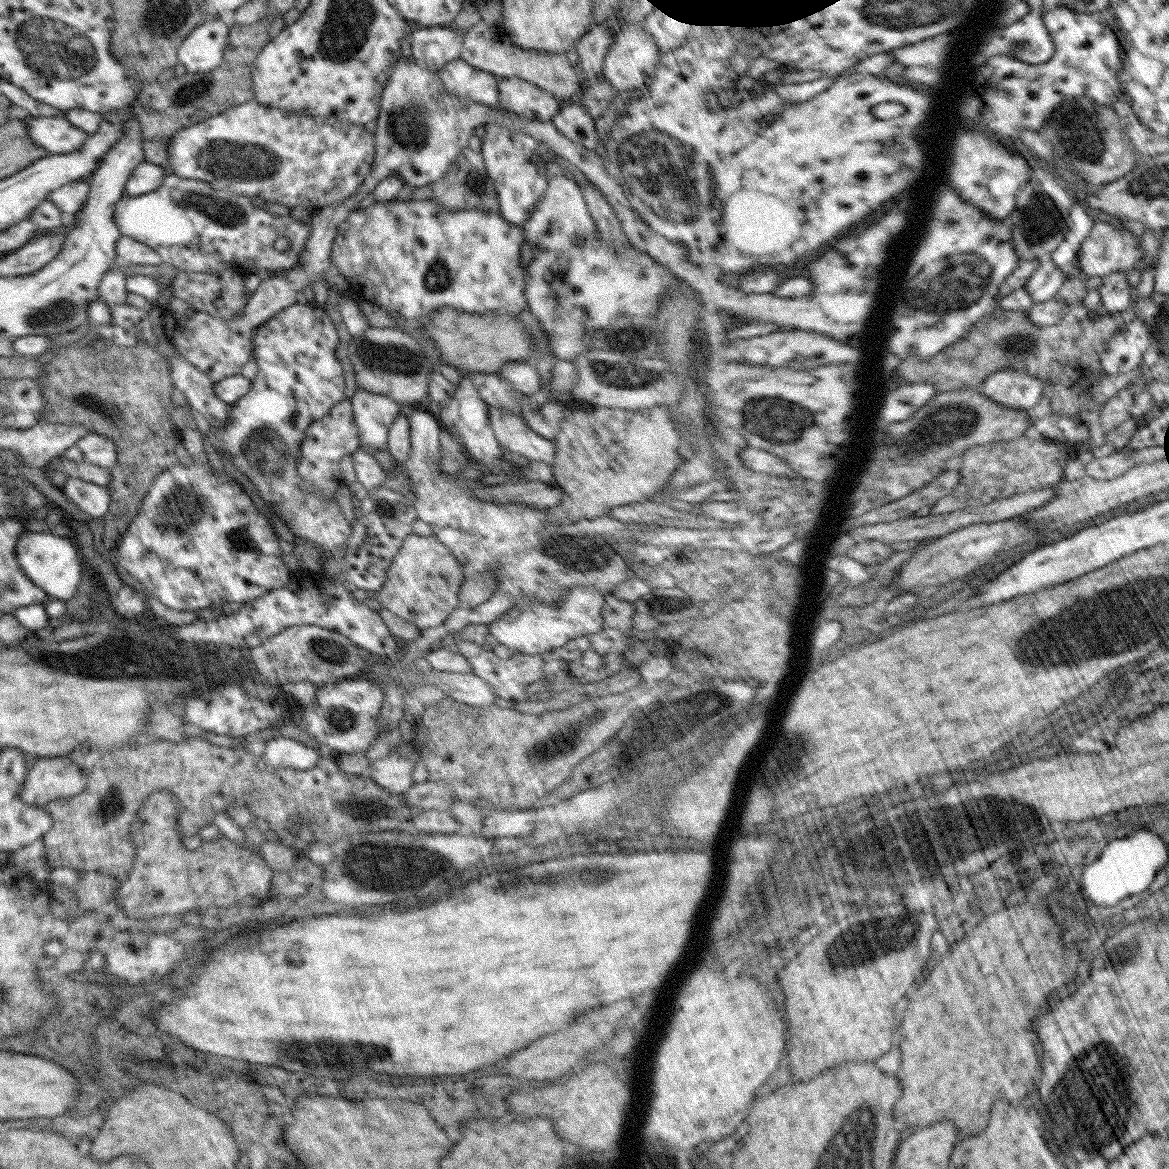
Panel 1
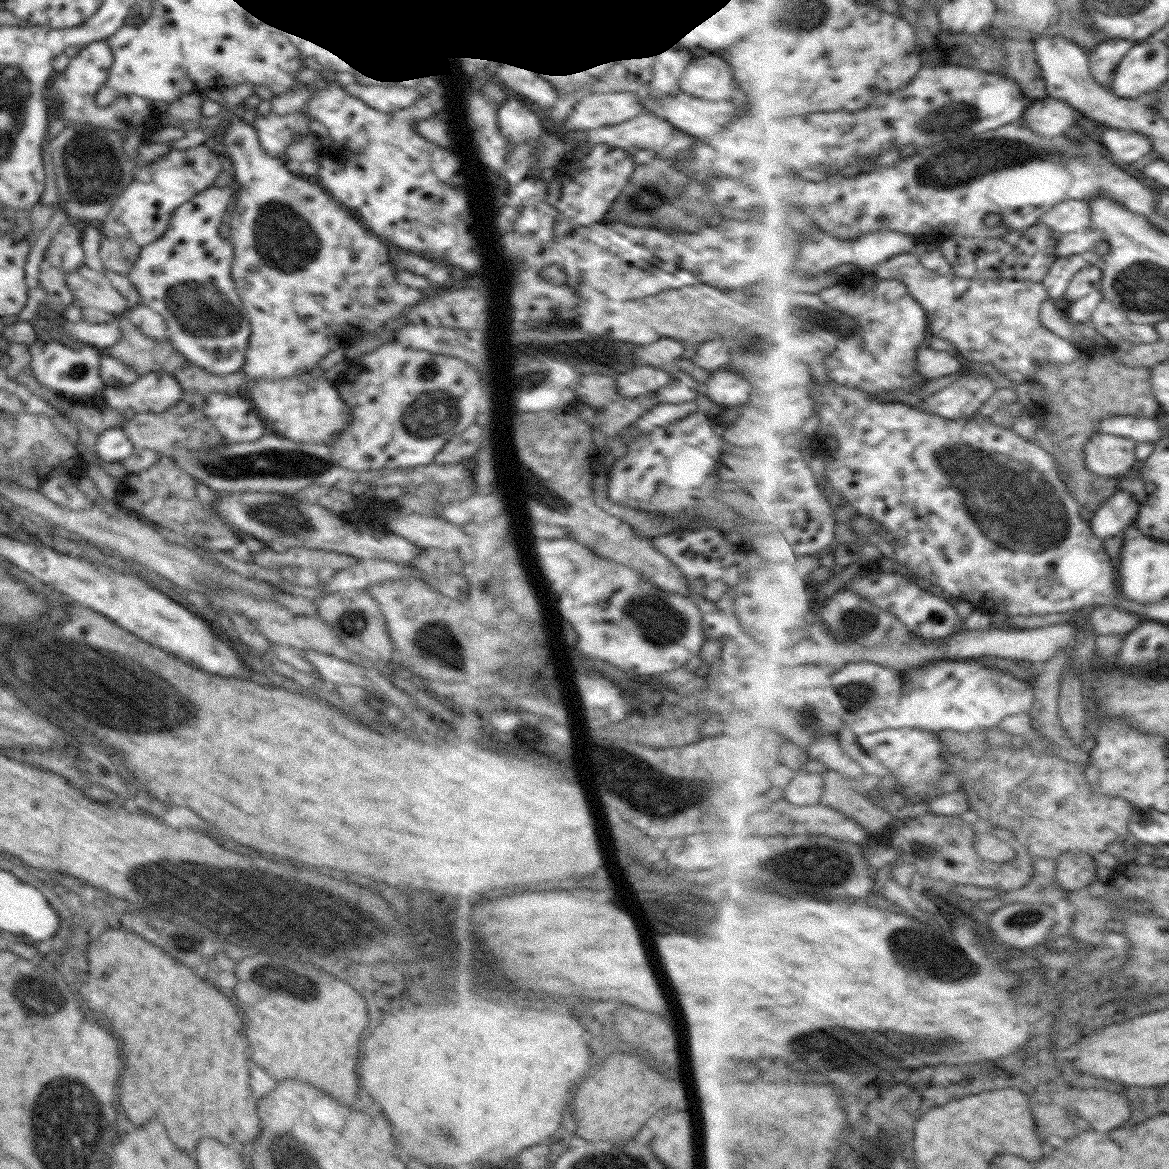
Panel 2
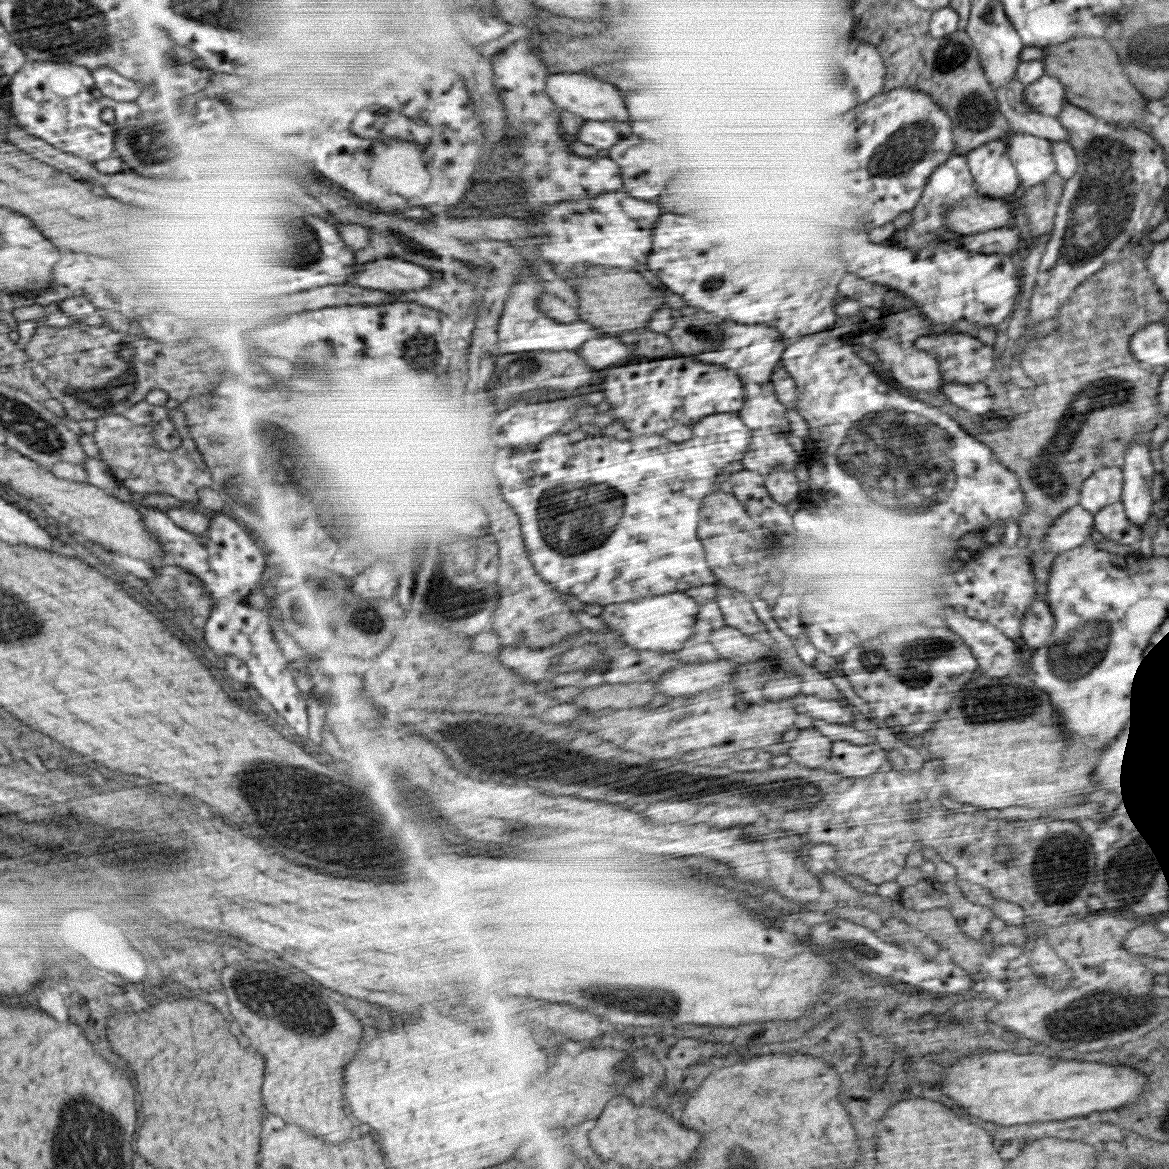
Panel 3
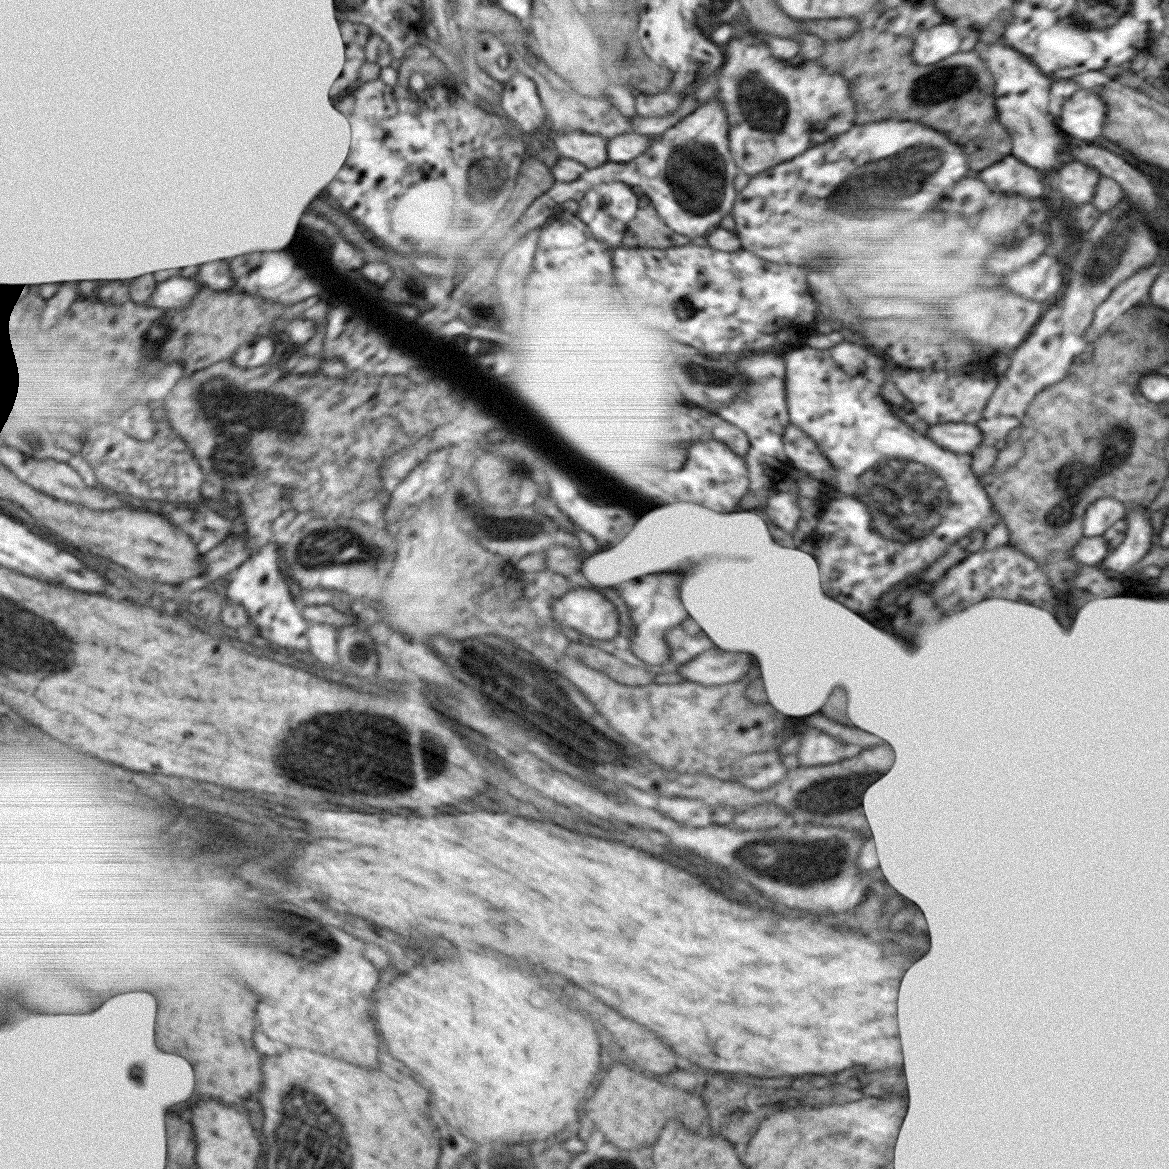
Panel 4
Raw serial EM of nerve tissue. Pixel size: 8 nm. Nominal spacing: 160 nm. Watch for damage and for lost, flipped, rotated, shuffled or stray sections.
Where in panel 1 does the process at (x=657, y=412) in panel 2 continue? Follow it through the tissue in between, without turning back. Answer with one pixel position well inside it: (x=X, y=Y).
(x=511, y=433)

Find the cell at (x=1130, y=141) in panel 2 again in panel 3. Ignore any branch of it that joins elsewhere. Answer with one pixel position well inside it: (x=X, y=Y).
(x=1033, y=159)

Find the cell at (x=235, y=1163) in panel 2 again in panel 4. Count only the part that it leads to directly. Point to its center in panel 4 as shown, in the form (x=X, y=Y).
(x=227, y=1151)

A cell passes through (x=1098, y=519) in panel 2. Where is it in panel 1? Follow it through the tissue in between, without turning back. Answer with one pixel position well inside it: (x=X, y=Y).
(x=93, y=500)

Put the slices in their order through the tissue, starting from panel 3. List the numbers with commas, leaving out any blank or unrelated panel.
3, 4, 1, 2

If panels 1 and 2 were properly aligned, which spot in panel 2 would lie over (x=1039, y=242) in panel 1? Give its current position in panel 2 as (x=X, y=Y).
(x=129, y=276)

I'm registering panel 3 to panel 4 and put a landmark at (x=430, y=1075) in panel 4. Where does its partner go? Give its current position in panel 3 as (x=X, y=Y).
(x=384, y=1120)

